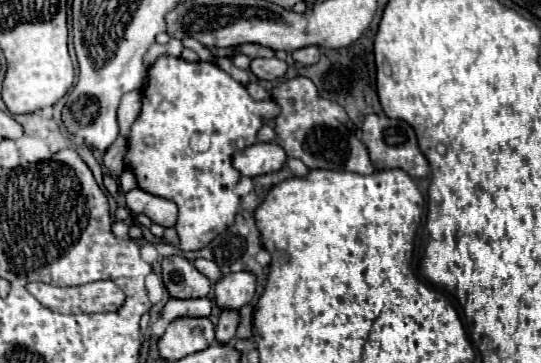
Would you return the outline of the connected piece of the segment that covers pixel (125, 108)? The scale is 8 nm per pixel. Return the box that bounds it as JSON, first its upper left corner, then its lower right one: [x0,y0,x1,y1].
[119,90,141,138]

